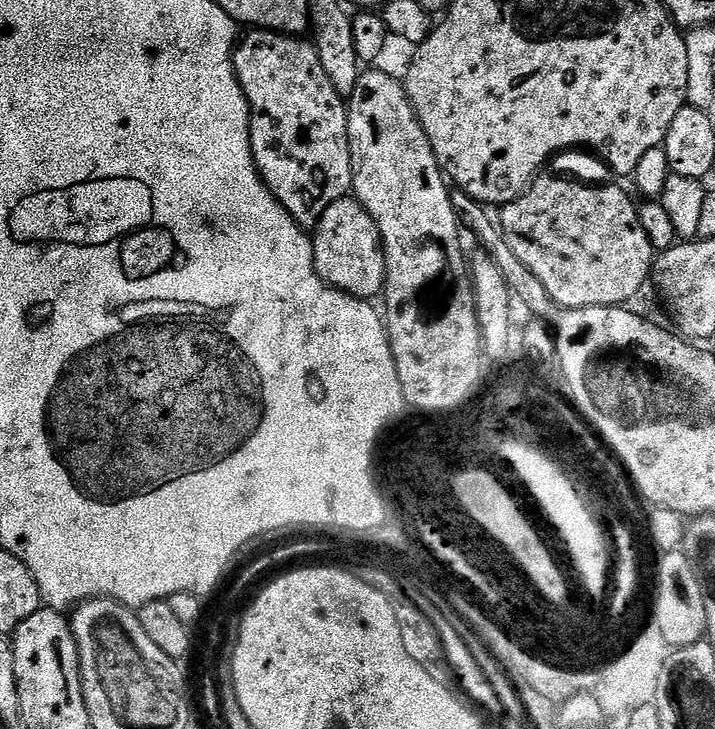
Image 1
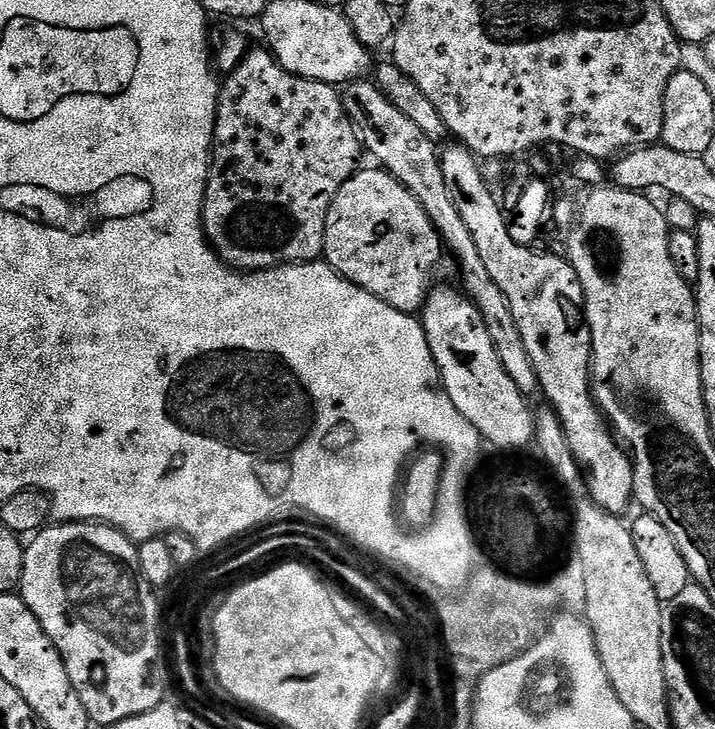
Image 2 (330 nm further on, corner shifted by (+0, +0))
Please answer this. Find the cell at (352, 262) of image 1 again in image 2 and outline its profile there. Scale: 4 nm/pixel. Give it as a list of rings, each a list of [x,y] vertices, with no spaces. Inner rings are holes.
[[[371,167],[365,172],[364,169],[357,170],[333,198],[326,218],[323,259],[339,276],[386,301],[399,312],[416,314],[423,309],[424,299],[433,287],[432,279],[444,256],[446,260],[444,241],[440,239],[434,222],[430,222],[426,210],[422,210],[418,198],[414,198],[414,194],[410,194],[410,190],[399,184],[390,173]]]

